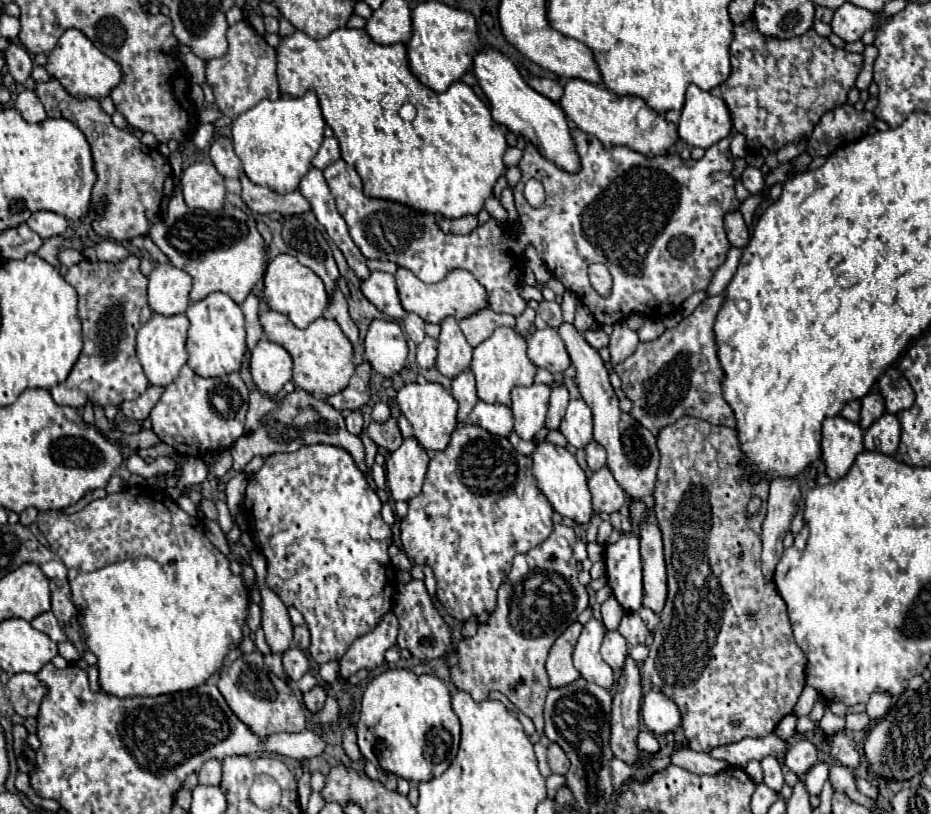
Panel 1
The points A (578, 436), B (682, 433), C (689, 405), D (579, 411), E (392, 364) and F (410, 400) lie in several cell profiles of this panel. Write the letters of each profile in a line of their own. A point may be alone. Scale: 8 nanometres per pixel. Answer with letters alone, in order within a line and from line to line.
A D
B
C
E
F

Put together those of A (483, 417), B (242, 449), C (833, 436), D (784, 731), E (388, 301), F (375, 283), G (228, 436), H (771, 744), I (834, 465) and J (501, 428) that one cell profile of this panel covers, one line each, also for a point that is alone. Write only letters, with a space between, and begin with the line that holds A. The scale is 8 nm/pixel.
A J
B
C I
D
E F
G
H

